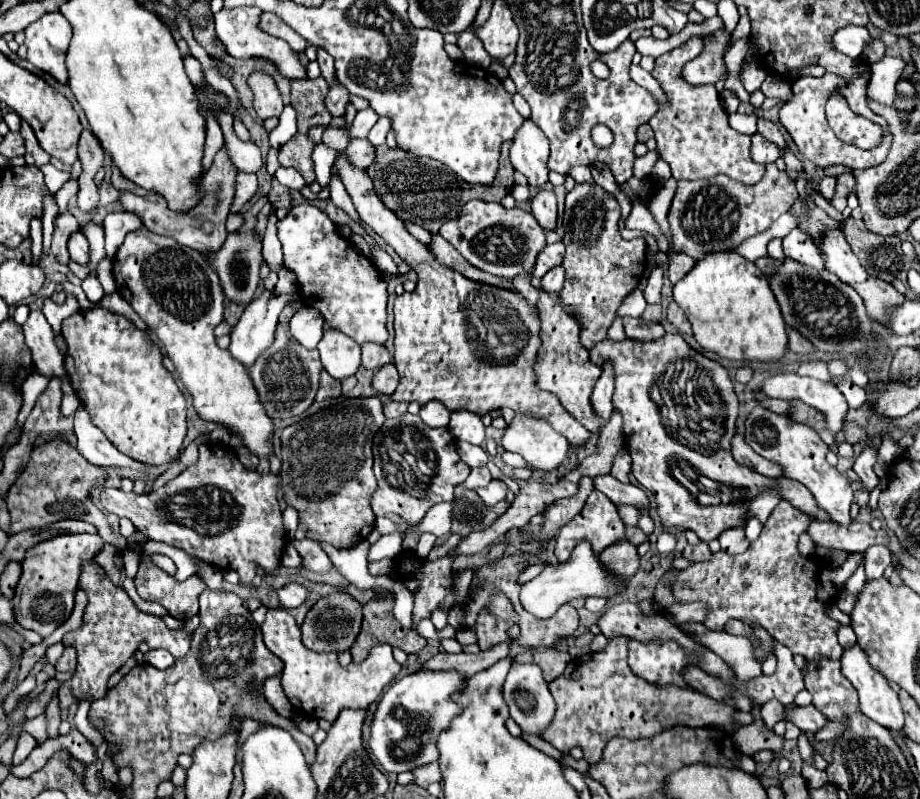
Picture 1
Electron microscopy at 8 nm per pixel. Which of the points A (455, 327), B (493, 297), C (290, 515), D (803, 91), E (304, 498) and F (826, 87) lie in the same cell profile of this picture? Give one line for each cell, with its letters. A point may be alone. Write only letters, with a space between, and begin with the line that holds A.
A B
C
D F
E

